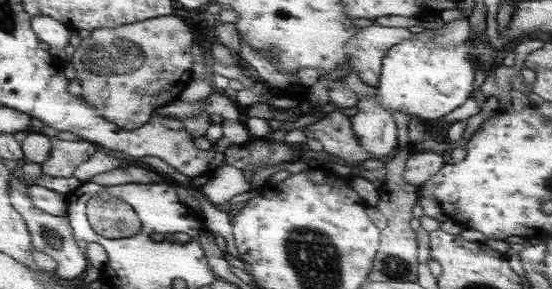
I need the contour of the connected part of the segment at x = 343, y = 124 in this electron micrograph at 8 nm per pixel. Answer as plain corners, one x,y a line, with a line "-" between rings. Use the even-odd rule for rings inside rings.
339,110
328,113
328,116
315,124
304,126
303,131
309,139
318,139
326,153
338,157
340,161
346,161
349,165
371,158
369,151
360,147
350,117

